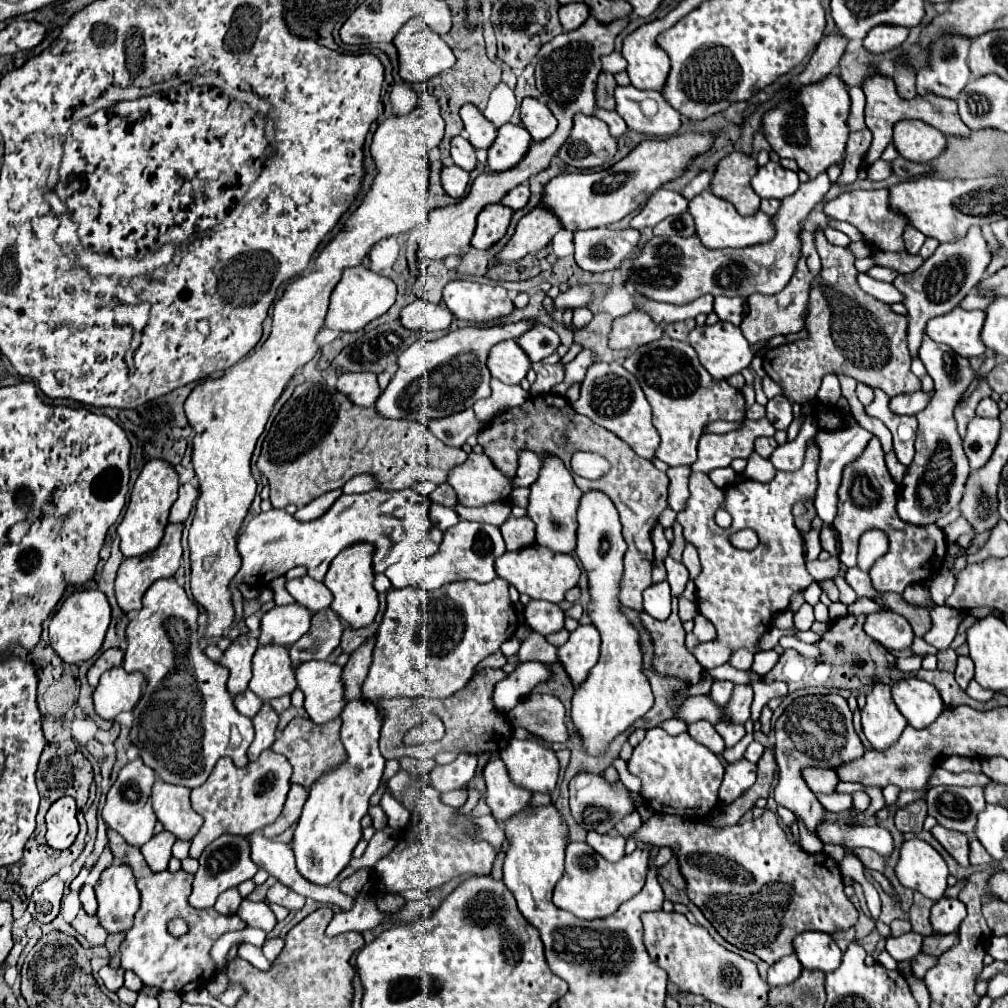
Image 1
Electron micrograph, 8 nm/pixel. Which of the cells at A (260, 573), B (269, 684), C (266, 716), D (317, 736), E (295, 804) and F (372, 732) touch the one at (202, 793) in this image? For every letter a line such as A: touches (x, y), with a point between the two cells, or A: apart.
A: apart
B: apart
C: touches (259, 755)
D: touches (287, 760)
E: touches (281, 811)
F: apart

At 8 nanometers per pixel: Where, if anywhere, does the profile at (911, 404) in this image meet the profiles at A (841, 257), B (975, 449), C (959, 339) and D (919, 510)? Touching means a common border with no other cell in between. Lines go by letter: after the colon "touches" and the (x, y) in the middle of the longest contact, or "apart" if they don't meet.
A: touches (905, 393)
B: apart
C: apart
D: touches (927, 403)

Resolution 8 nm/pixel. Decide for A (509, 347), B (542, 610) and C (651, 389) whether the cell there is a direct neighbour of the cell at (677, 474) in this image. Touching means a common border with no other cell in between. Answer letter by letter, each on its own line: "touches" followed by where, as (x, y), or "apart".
A: apart
B: apart
C: touches (680, 465)

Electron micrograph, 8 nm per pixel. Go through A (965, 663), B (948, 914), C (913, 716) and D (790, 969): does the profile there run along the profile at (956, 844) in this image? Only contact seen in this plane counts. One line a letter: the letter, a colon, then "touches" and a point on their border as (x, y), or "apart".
A: apart
B: apart
C: apart
D: apart

